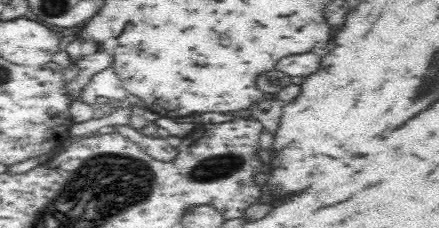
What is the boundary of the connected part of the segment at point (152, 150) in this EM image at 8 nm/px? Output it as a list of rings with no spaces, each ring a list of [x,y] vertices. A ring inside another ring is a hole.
[[[114,124],[112,126],[118,134],[131,140],[136,146],[139,146],[146,155],[152,159],[170,161],[176,156],[176,148],[170,146],[164,137],[154,138],[146,136],[140,130],[132,128],[132,126],[124,126],[124,124]]]

